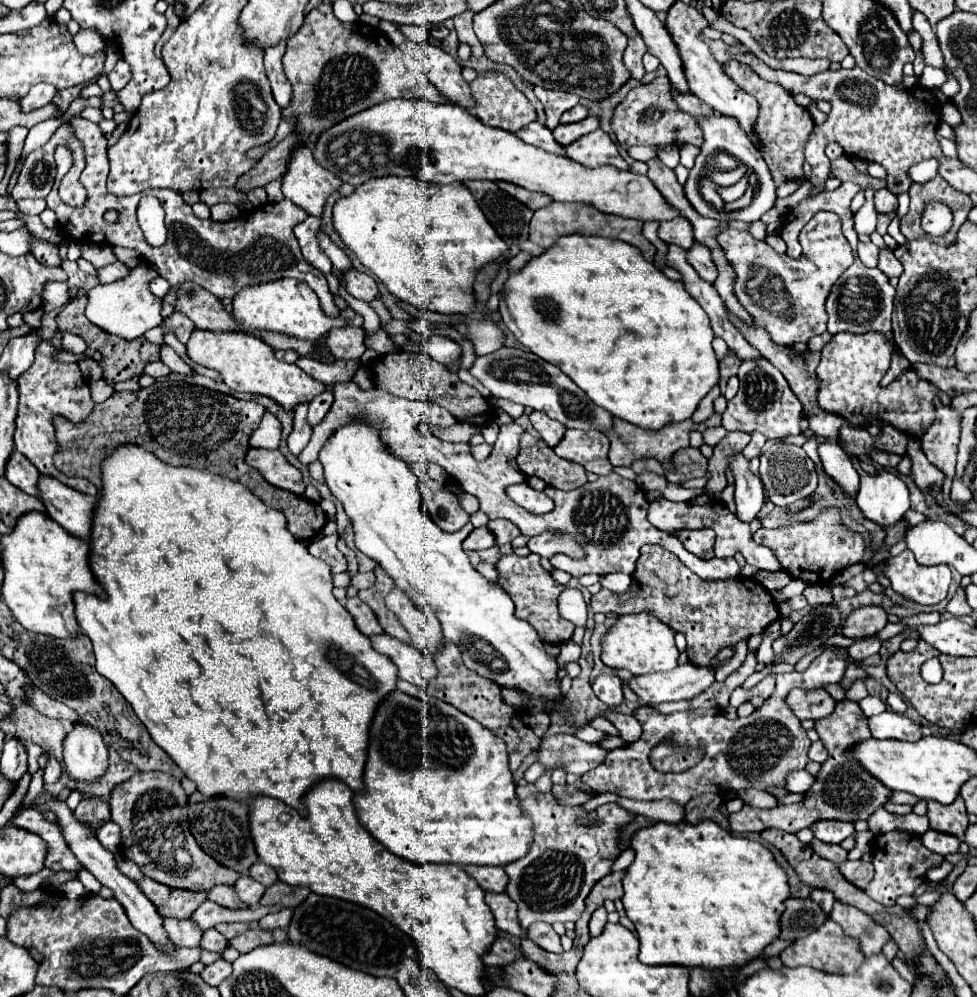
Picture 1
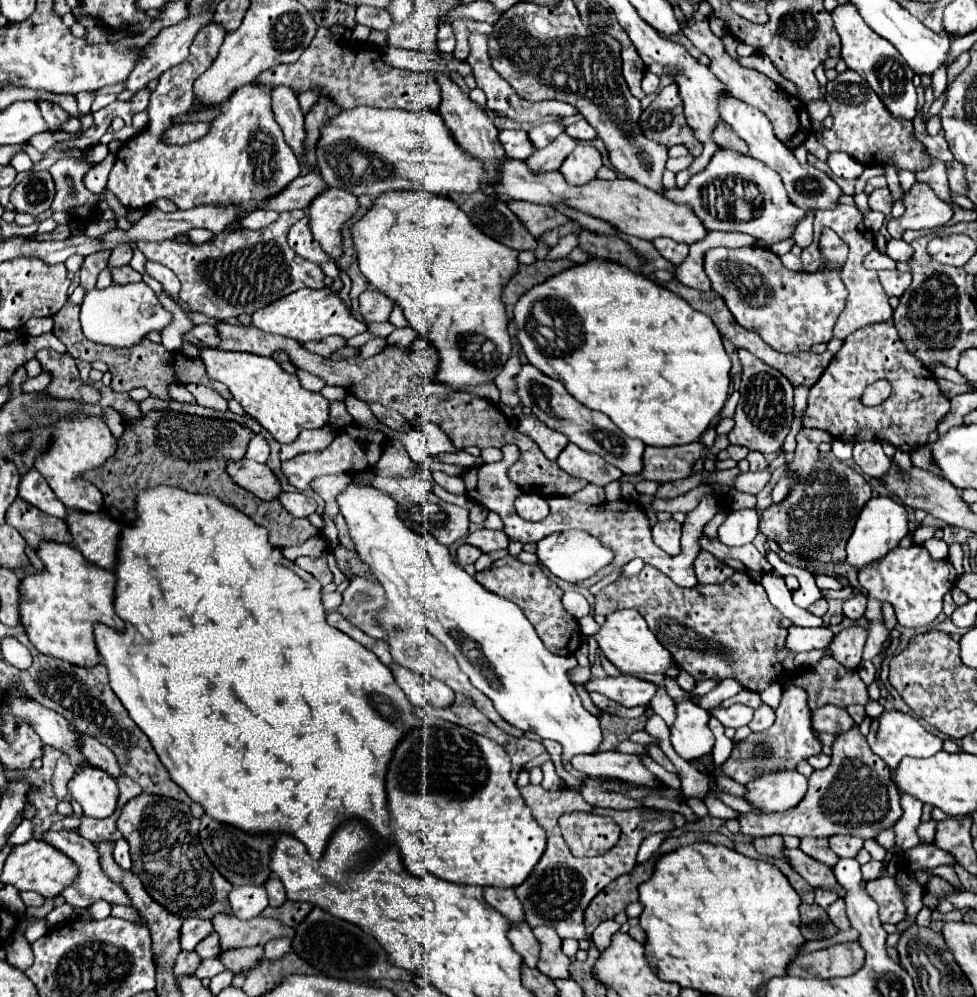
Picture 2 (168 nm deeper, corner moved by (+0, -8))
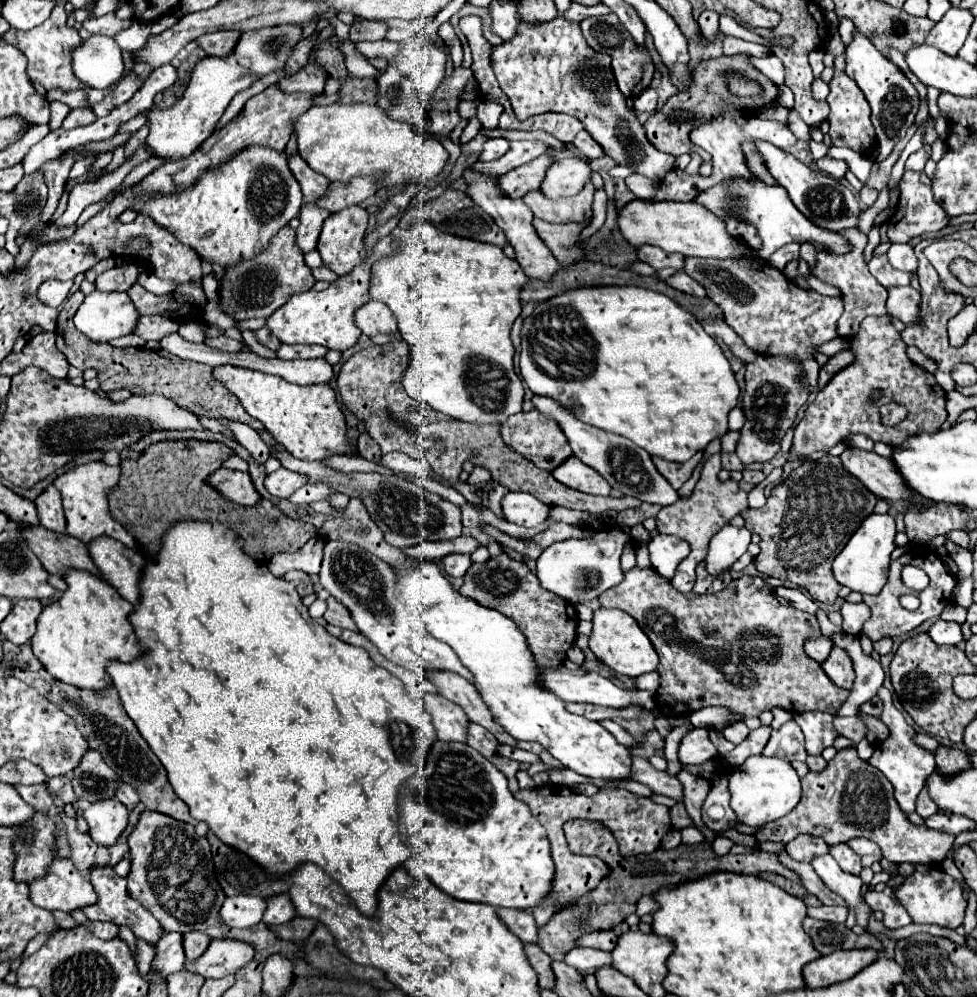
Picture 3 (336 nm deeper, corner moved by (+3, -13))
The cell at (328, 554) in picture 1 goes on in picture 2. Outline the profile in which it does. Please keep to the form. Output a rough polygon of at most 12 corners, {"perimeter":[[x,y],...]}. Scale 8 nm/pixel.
{"perimeter":[[297,558],[295,564],[323,586],[333,582],[327,558]]}

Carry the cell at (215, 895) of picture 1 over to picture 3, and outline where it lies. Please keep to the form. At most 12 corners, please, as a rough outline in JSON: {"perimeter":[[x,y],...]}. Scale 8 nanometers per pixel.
{"perimeter":[[212,939],[184,969],[218,979],[236,973],[256,955],[254,945]]}

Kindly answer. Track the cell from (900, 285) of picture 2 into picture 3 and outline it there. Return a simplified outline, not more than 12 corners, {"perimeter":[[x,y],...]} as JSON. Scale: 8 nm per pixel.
{"perimeter":[[914,287],[888,289],[886,309],[906,325],[918,323],[920,293]]}

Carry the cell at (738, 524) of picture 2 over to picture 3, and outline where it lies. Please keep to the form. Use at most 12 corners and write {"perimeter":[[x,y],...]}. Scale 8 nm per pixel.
{"perimeter":[[726,525],[710,541],[708,571],[718,575],[746,553],[750,531]]}

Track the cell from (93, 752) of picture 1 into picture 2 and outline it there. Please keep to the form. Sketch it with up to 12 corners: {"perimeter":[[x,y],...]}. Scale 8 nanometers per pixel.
{"perimeter":[[83,766],[69,780],[69,794],[85,816],[111,816],[119,800],[107,772]]}

